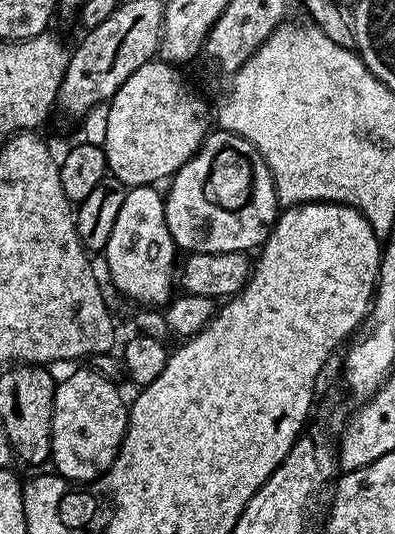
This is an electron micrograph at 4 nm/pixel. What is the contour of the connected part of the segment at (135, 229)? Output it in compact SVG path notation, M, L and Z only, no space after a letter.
M155 185L127 189L104 253L115 289L125 299L144 306L165 305L173 297L172 286L176 284L178 247L168 230L165 197L157 190Z

